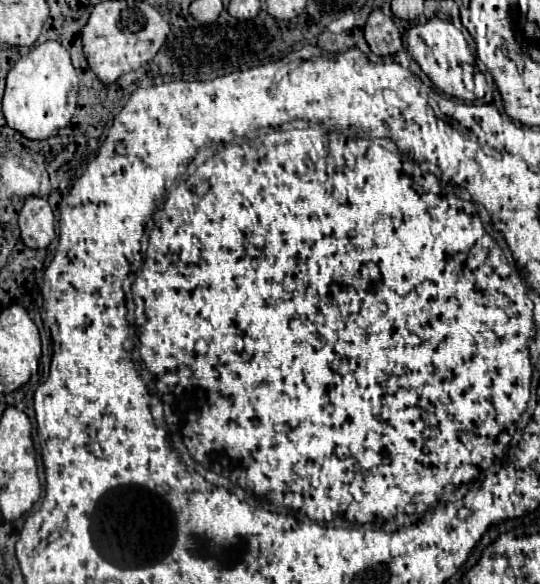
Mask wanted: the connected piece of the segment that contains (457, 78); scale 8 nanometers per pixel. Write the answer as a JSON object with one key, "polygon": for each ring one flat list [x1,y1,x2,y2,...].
{"polygon":[[430,18,424,26,414,26,407,32,407,51,432,80,432,84,448,96,460,100,480,100,487,92,484,74,476,68,476,58,468,48,464,34,452,24,440,18]]}

